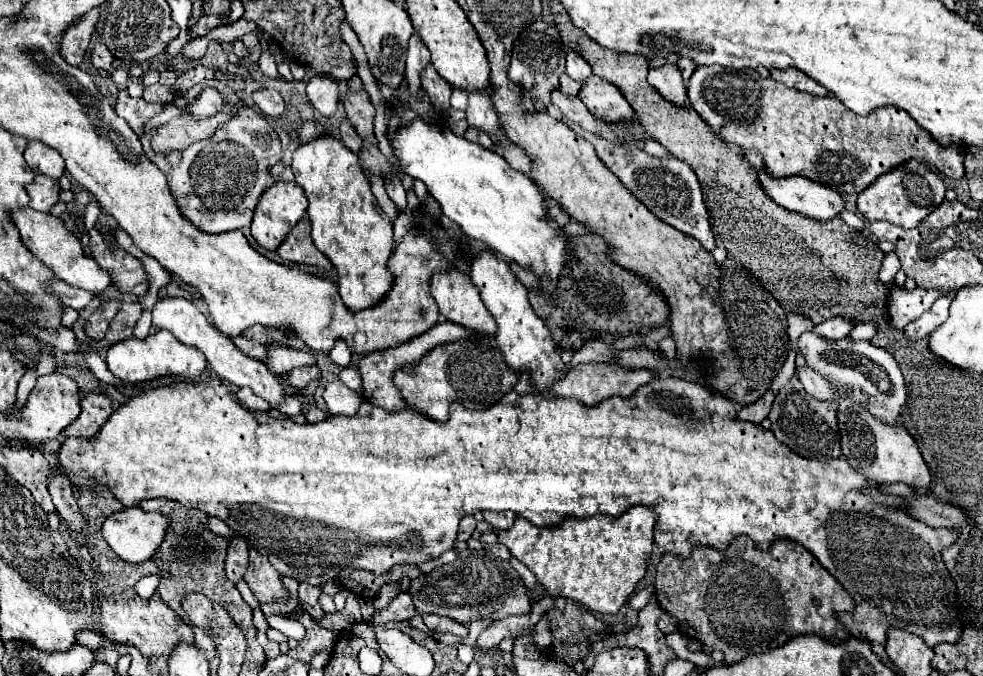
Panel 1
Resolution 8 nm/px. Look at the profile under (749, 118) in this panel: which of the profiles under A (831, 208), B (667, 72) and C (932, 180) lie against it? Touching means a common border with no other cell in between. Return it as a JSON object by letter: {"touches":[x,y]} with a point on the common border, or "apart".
{"A":{"touches":[790,175]},"B":{"touches":[686,93]},"C":{"touches":[893,169]}}

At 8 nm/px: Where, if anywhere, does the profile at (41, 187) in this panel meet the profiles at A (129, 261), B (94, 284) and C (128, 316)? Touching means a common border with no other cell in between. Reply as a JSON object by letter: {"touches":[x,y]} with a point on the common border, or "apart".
{"A":"apart","B":{"touches":[37,210]},"C":"apart"}

